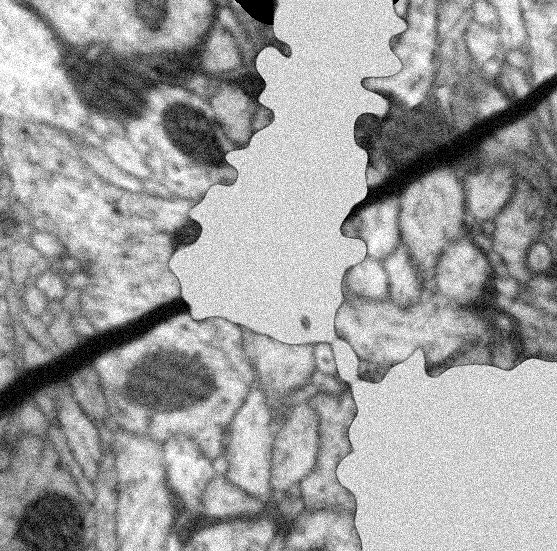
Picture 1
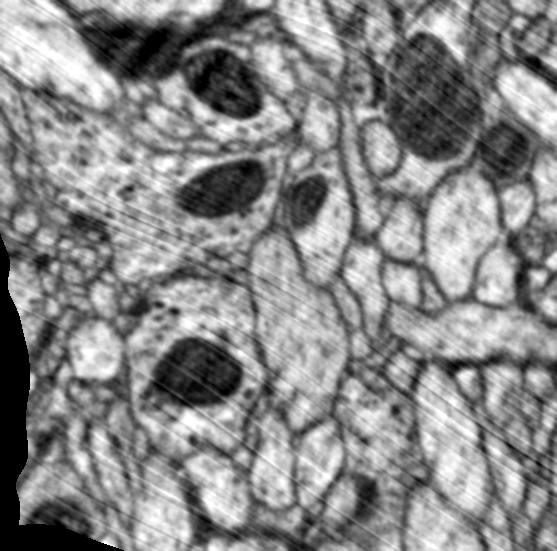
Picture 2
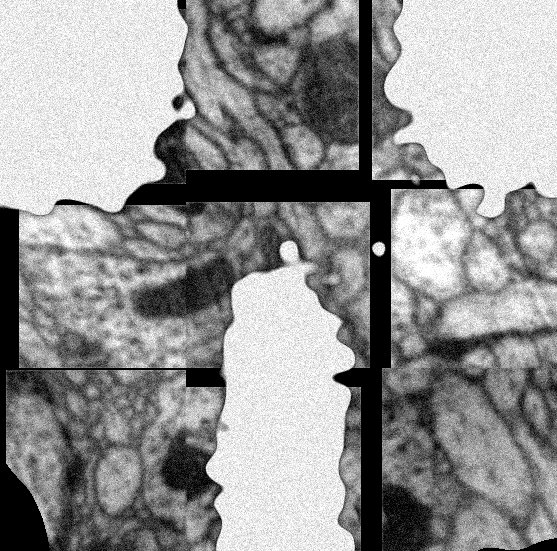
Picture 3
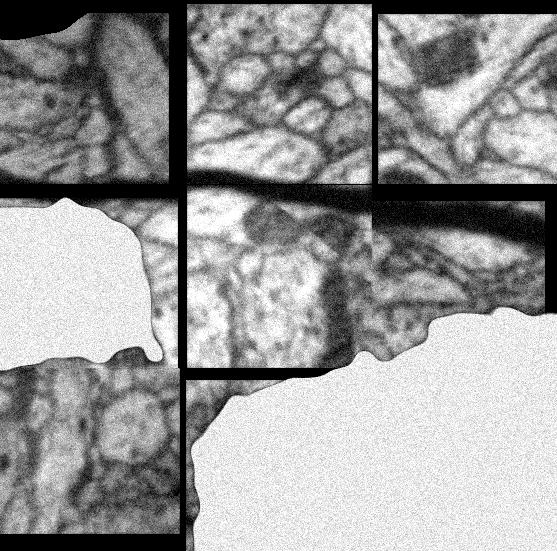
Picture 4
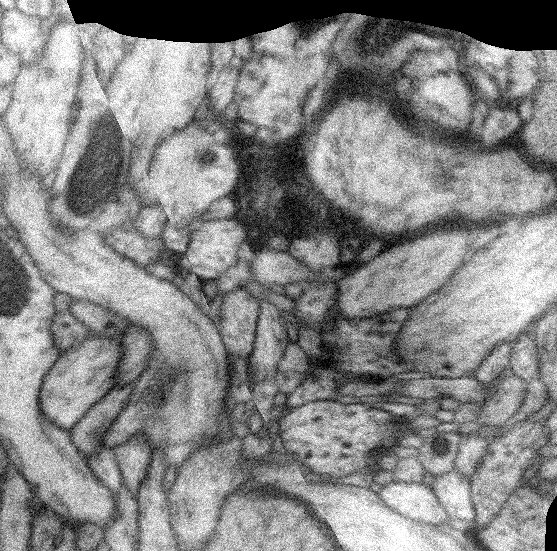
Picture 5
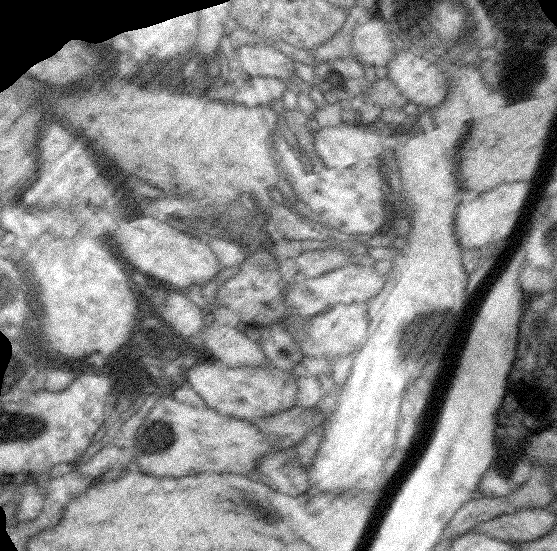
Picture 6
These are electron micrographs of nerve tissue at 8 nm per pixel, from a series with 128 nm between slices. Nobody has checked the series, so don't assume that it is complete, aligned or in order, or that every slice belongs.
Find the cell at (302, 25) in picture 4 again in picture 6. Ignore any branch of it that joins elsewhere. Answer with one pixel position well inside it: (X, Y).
(519, 527)

